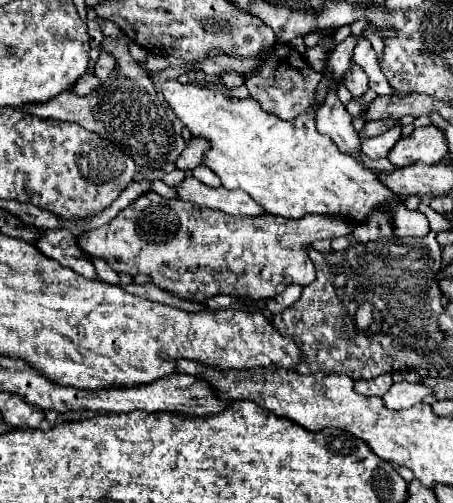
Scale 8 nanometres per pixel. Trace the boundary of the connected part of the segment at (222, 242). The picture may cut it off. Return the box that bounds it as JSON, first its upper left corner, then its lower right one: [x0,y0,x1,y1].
[79,192,353,302]

